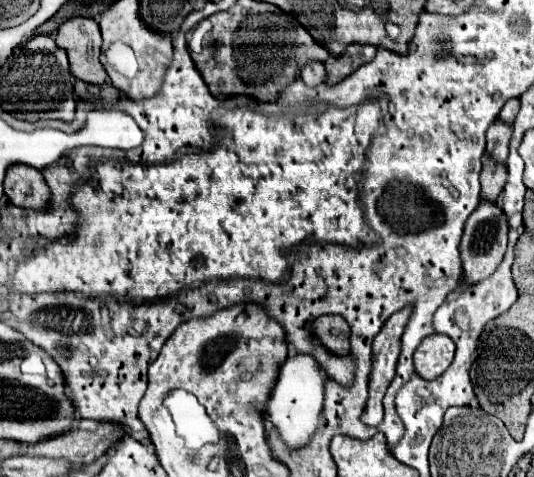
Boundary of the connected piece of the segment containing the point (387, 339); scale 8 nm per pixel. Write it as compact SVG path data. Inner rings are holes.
M412 306L402 308L400 312L392 314L380 334L372 342L372 370L370 370L370 384L368 384L368 402L362 414L362 422L366 426L378 426L384 418L382 398L386 388L394 380L396 362L400 356L400 338L412 316Z

